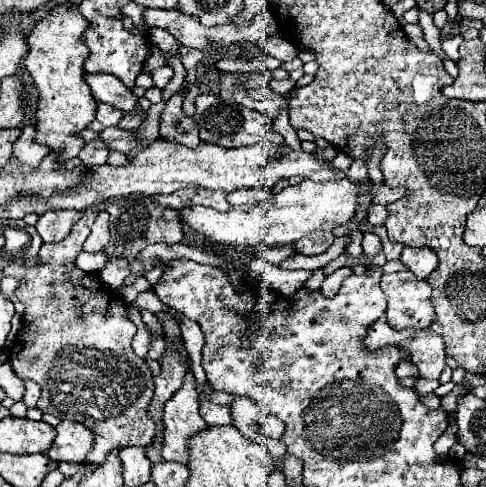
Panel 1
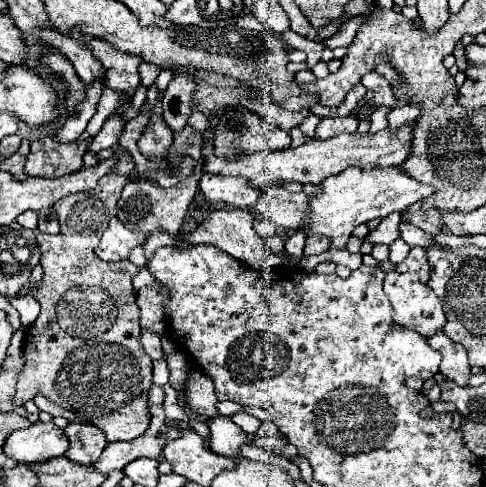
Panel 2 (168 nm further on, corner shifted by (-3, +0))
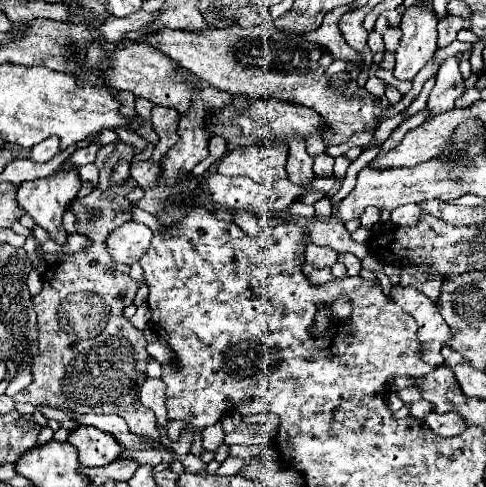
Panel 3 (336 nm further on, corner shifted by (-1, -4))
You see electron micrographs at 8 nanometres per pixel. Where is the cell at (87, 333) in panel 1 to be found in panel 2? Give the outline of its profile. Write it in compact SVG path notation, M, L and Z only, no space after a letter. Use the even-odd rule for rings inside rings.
M115 145L111 149L113 149L113 155L119 159L119 163L113 167L109 175L105 175L99 181L99 185L93 191L69 195L61 199L59 203L55 203L55 213L59 215L61 233L37 235L37 243L41 247L43 279L37 289L31 289L31 285L27 283L21 289L20 295L33 293L33 297L41 305L41 313L35 319L35 323L25 329L25 343L23 343L25 363L19 371L17 389L13 395L13 405L23 405L35 393L41 393L49 401L77 413L81 419L95 423L105 433L109 443L131 441L147 431L149 427L147 395L149 395L149 389L153 387L151 357L143 351L139 343L139 307L135 303L135 289L131 285L131 277L139 271L139 267L135 267L127 259L107 263L97 259L97 255L93 253L103 229L107 227L109 219L113 219L117 213L119 195L127 183L127 175L135 167L135 163L131 161L131 155L123 155L125 149L121 145Z

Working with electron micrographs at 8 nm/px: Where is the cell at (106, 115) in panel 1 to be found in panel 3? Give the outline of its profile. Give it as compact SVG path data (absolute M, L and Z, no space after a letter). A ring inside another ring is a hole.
M89 143L87 147L73 151L73 155L63 163L63 171L69 171L69 167L79 169L81 165L93 163L93 161L95 161L95 153L97 153L97 149L99 149L99 145L97 145L97 143Z

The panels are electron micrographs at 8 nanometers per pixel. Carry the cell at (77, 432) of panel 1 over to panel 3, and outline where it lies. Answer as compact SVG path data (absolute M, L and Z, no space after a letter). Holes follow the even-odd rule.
M77 427L69 435L69 443L79 449L79 463L83 467L107 465L125 451L125 447L111 433L97 427Z

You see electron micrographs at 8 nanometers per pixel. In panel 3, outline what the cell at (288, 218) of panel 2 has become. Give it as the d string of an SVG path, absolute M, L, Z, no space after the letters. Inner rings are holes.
M325 217L323 221L315 221L315 223L313 219L309 219L307 227L309 227L309 239L315 245L327 245L335 253L353 253L357 259L365 259L369 255L367 245L353 241L345 225L333 221L331 217Z

